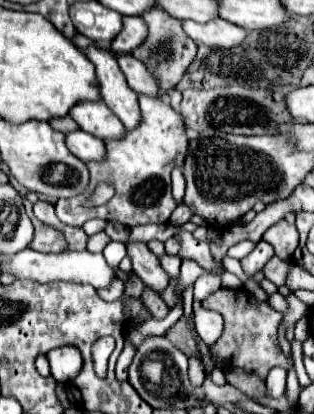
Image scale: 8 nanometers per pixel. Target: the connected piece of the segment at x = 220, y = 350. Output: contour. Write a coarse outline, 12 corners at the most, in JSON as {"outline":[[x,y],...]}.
{"outline":[[221,288],[203,308],[223,316],[207,346],[213,364],[287,368],[277,348],[281,312],[245,288]]}

